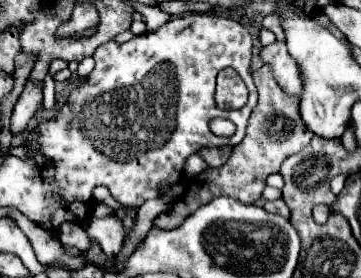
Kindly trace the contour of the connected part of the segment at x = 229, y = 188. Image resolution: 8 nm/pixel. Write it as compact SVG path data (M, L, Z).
M267 66L259 68L257 72L253 72L253 80L259 92L259 102L255 110L265 110L265 122L259 116L251 116L247 134L241 140L241 144L233 148L229 160L219 168L207 168L195 178L191 178L185 186L183 196L175 202L171 214L159 214L155 218L155 226L175 228L175 224L179 224L179 220L185 220L191 212L195 212L195 208L207 204L207 200L211 200L213 196L221 196L221 194L235 196L237 200L245 204L253 204L255 200L261 198L267 176L273 172L279 172L287 156L299 152L307 142L311 142L313 134L303 126L299 118L299 100L295 100L293 96L287 96L279 88L279 84L275 84L275 78L271 76L271 68Z

